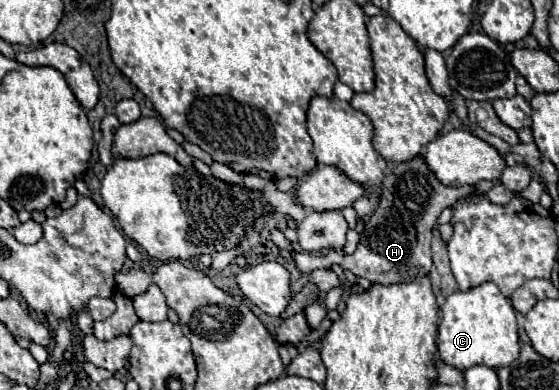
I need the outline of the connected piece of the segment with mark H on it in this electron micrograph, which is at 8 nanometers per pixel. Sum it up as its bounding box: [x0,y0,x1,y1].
[271,156,474,284]

